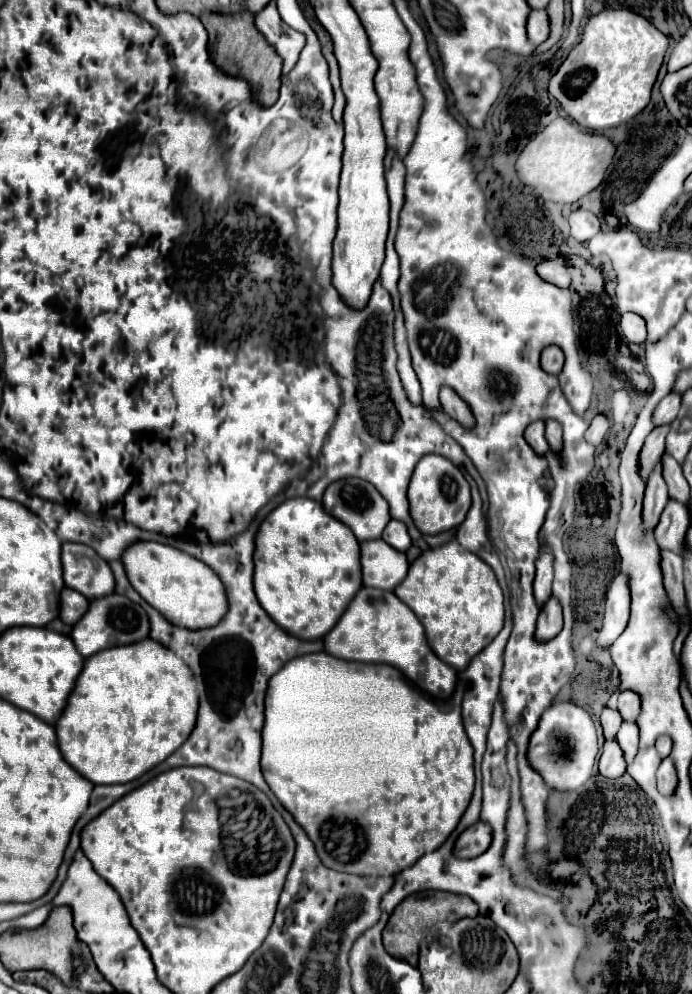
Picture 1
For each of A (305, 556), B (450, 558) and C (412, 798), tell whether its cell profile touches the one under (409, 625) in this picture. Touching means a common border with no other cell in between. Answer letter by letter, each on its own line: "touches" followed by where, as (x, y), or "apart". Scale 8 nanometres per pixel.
A: touches (343, 613)
B: touches (424, 632)
C: touches (388, 665)

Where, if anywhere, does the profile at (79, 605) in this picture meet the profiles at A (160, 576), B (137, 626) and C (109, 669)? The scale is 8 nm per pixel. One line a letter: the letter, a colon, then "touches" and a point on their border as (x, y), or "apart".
A: apart
B: touches (84, 614)
C: apart

